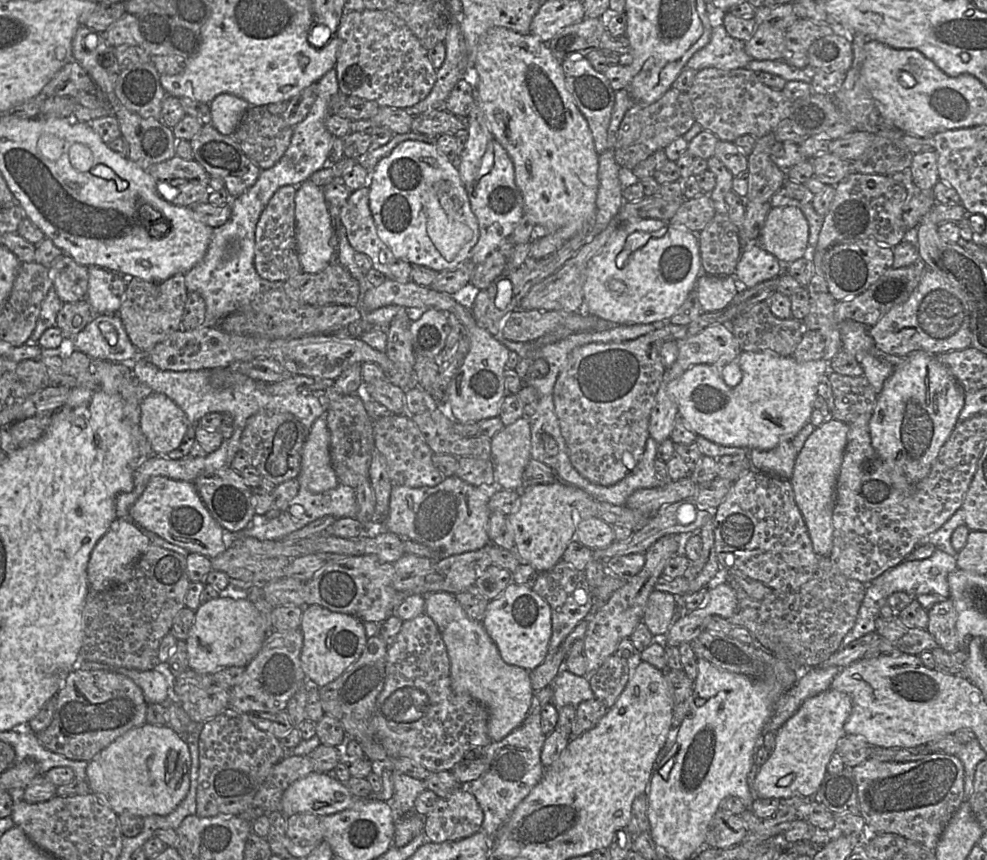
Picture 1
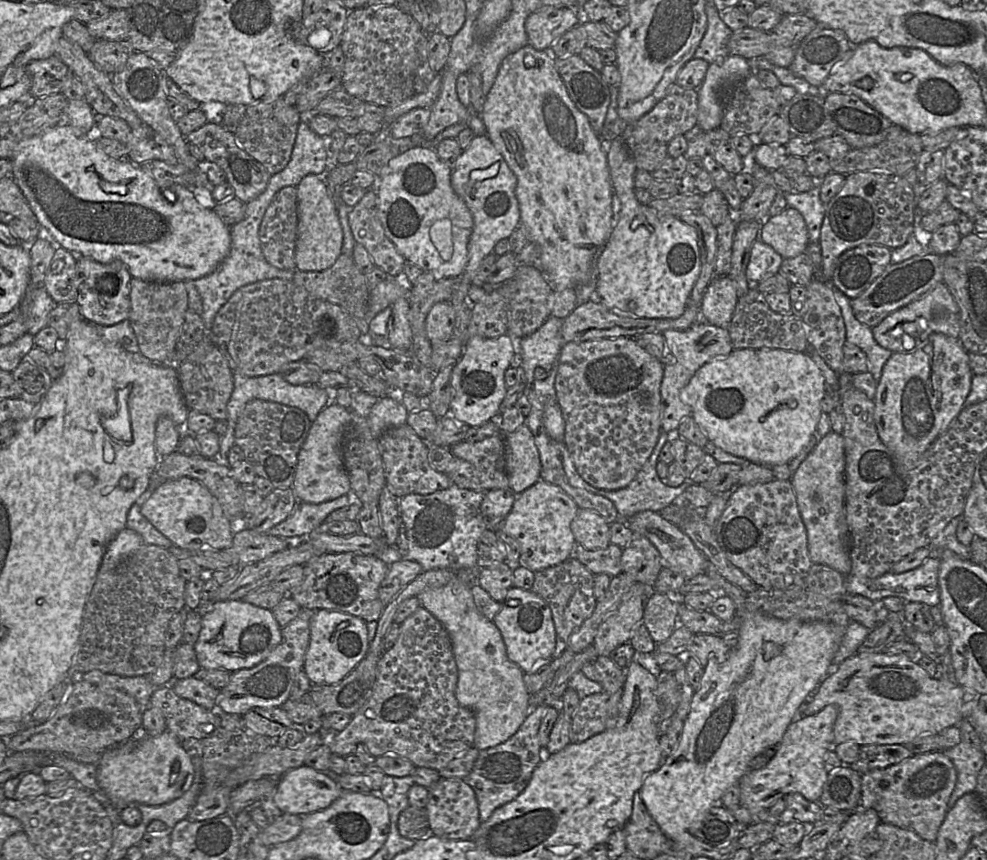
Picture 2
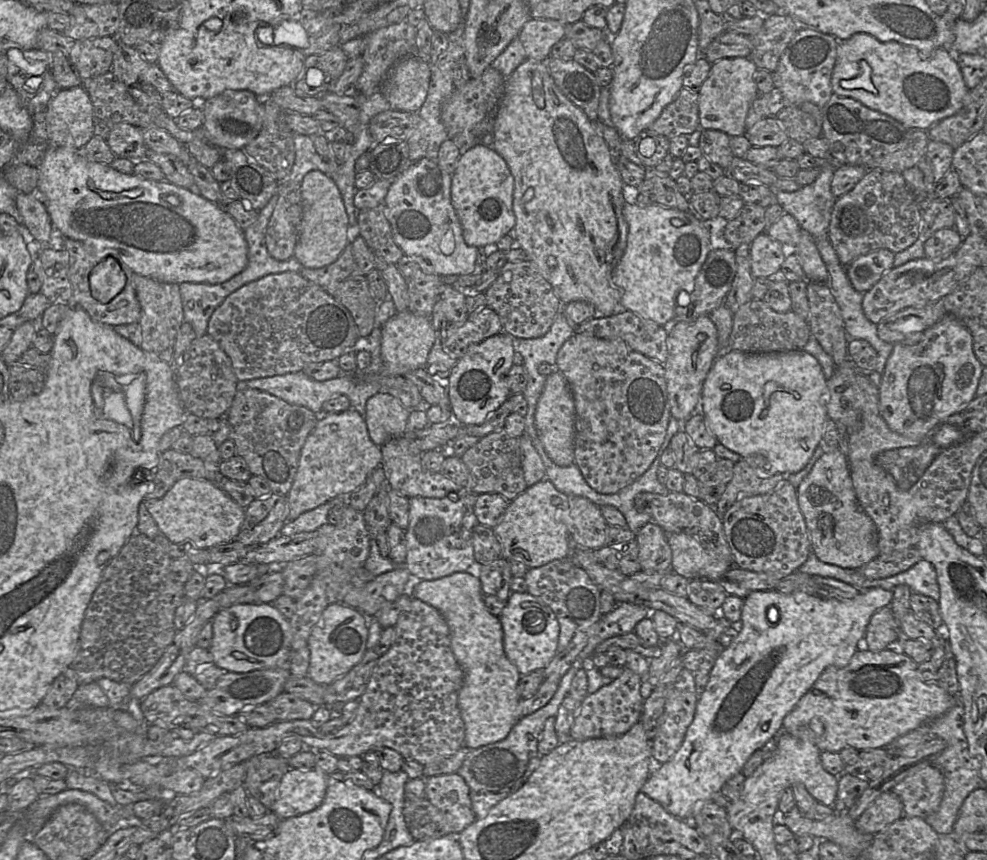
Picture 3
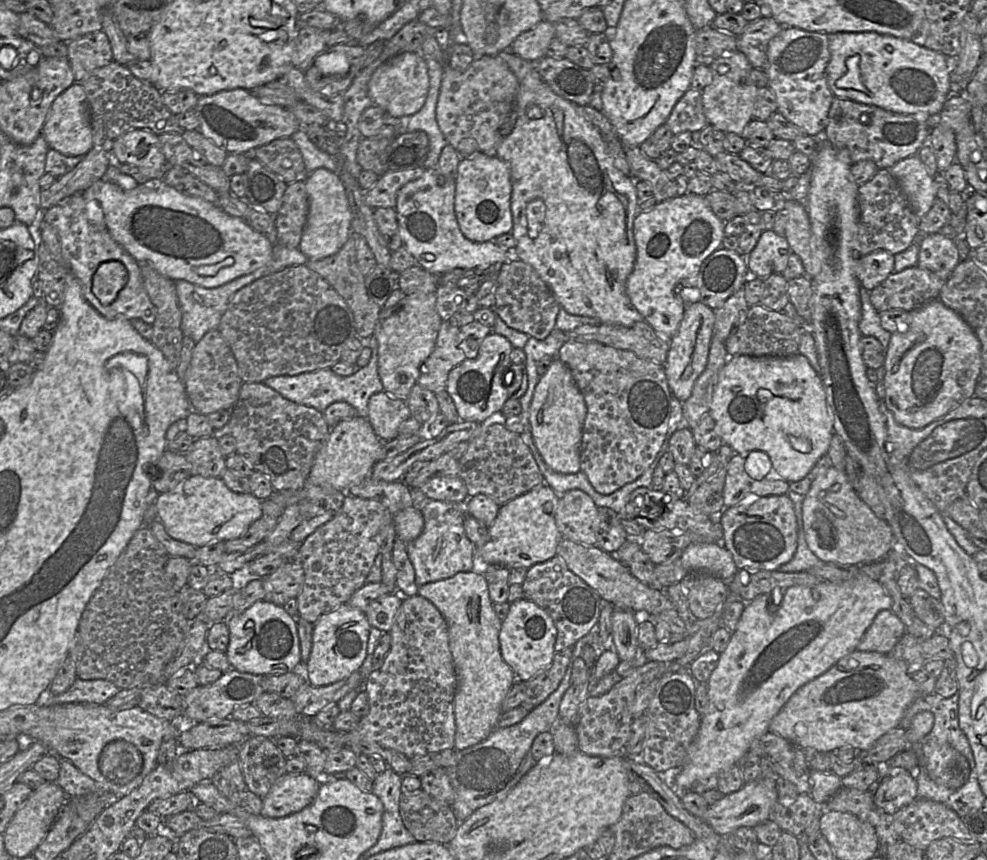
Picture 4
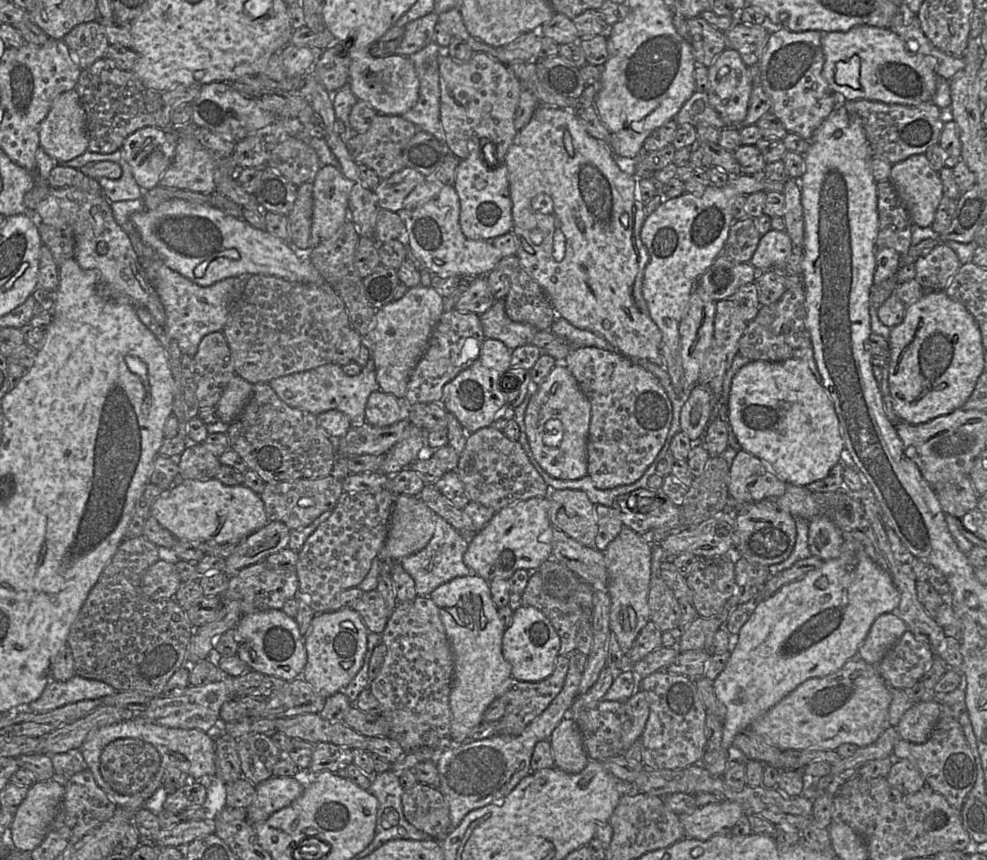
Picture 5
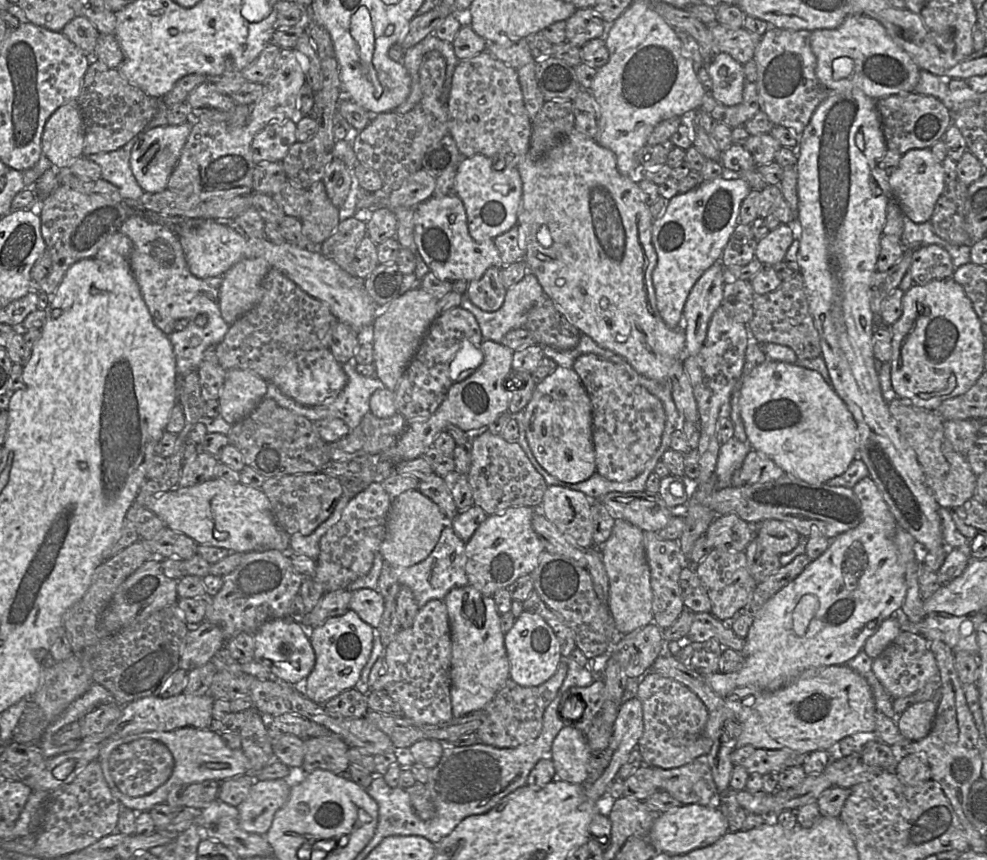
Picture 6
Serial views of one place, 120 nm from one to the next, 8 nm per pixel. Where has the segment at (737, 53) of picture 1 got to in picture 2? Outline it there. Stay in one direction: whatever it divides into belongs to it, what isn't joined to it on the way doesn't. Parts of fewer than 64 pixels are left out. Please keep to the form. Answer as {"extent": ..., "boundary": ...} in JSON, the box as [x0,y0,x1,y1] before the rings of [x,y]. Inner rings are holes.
{"extent":[693,3,733,64],"boundary":[[[706,3],[705,11],[707,30],[693,58],[703,59],[711,64],[729,55],[728,41],[733,31],[722,21],[723,12],[718,11],[716,6]]]}

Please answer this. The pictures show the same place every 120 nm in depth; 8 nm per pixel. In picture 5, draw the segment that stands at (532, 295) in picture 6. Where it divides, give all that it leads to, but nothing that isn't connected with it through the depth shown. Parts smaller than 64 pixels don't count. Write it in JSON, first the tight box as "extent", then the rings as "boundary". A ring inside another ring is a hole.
{"extent":[479,299,538,350],"boundary":[[[499,299],[483,314],[479,315],[486,338],[502,341],[509,350],[530,344],[538,331],[528,323],[511,320],[505,312],[505,300]]]}

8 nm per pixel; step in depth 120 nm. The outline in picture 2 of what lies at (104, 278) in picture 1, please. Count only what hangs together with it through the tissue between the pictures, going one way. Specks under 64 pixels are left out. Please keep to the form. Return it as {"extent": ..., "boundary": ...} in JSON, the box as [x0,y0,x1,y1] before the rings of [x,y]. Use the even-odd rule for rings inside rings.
{"extent":[76,256,132,326],"boundary":[[[77,256],[76,272],[78,290],[76,302],[84,320],[94,325],[111,326],[129,319],[131,310],[130,282],[132,276],[121,261],[104,264],[88,257]],[[106,274],[116,275],[119,280],[118,289],[112,295],[102,293],[97,289],[98,280]]]}

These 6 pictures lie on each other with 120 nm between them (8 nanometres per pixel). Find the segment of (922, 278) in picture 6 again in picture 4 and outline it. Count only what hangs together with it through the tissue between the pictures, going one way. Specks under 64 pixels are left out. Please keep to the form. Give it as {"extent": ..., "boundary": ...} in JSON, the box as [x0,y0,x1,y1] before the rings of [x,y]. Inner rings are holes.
{"extent":[917,233,961,280],"boundary":[[[919,233],[919,253],[917,266],[936,273],[940,278],[947,280],[961,257],[955,240],[942,234]]]}

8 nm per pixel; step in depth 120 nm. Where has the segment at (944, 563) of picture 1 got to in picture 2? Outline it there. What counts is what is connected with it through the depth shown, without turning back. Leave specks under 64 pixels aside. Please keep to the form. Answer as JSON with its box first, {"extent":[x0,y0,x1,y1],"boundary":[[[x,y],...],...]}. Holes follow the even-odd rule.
{"extent":[845,553,940,606],"boundary":[[[933,553],[926,561],[915,569],[903,573],[887,572],[876,578],[858,577],[852,574],[845,575],[845,587],[850,594],[862,595],[873,602],[896,596],[907,602],[922,602],[928,606],[940,604],[940,588],[938,584],[940,559],[938,553]]]}

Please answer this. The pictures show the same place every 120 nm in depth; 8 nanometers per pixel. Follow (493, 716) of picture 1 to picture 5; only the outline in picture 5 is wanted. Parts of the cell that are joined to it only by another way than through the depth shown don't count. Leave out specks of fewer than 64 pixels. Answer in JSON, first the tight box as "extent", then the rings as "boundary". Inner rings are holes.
{"extent":[429,575,512,745],"boundary":[[[475,575],[457,577],[429,594],[439,610],[453,656],[449,694],[453,745],[465,744],[472,731],[483,722],[487,707],[501,695],[506,682],[512,678],[511,665],[502,654],[505,628],[498,617],[498,608],[492,601],[488,583]]]}

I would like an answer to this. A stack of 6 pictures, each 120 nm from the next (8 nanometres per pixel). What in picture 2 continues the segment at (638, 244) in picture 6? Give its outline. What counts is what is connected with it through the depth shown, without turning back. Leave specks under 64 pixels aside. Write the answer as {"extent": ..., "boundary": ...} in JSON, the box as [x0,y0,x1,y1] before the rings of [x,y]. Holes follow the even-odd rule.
{"extent":[481,44,613,291],"boundary":[[[529,44],[508,55],[502,61],[494,84],[485,97],[481,120],[485,124],[488,138],[504,157],[517,178],[515,194],[520,208],[520,226],[524,228],[528,242],[536,242],[541,248],[540,271],[546,277],[553,291],[562,291],[589,283],[592,259],[598,250],[602,252],[612,232],[613,187],[607,164],[607,154],[602,149],[602,140],[593,131],[588,117],[571,100],[566,86],[555,67],[555,59],[556,57],[551,54],[550,50],[536,50]]]}

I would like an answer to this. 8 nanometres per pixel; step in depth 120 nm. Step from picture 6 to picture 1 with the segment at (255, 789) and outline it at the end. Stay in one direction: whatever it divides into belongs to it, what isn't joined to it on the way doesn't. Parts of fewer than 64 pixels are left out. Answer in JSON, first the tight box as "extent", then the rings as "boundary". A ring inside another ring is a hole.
{"extent":[281,771,358,817],"boundary":[[[312,771],[294,781],[284,791],[281,812],[286,817],[297,813],[321,817],[343,811],[356,800],[358,798],[345,784],[326,773]]]}

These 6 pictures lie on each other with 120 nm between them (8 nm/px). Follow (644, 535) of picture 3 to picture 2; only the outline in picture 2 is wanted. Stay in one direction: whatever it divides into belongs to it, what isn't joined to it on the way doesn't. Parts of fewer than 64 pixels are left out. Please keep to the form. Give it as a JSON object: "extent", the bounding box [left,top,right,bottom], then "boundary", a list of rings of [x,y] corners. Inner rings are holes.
{"extent":[621,534,663,586],"boundary":[[[634,534],[621,556],[623,573],[629,574],[636,582],[653,586],[660,571],[663,559],[657,548],[644,536]]]}

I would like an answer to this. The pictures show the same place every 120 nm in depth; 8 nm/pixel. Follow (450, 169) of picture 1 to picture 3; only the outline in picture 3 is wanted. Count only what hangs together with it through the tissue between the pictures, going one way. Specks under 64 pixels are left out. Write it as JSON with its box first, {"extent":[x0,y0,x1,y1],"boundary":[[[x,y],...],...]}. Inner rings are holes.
{"extent":[383,158,480,274],"boundary":[[[422,158],[392,181],[383,202],[394,242],[426,274],[472,274],[480,261],[480,249],[467,245],[463,239],[462,226],[451,203],[451,181],[452,175],[438,166],[437,159]]]}

